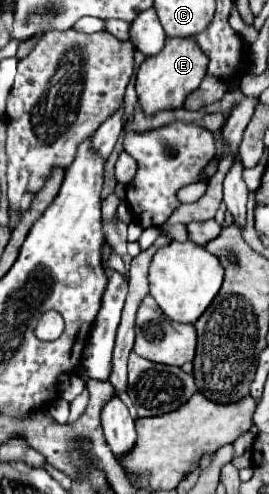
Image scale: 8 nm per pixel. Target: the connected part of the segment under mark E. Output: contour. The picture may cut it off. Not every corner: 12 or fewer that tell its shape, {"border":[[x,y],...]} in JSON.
{"border":[[169,37],[137,73],[147,115],[183,107],[207,75],[195,37]]}

